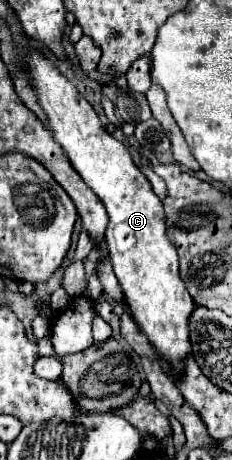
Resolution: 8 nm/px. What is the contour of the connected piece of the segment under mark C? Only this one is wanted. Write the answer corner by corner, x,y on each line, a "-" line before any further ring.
29,51
25,61
33,71
31,79
35,91
41,107
47,113
57,143
63,147
71,165
103,201
109,213
105,241
113,271
123,289
127,311
137,323
139,331
145,333
157,355
167,363
171,375
181,377
187,367
187,357
191,355
189,317
195,303
179,277
177,251
165,235
163,205
157,201
149,181
133,163
127,147
105,131
93,107
57,71
57,67
35,51

